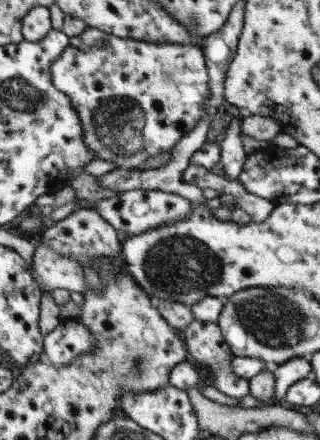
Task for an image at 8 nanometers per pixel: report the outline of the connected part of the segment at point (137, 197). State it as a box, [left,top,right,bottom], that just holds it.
[92,190,192,234]

